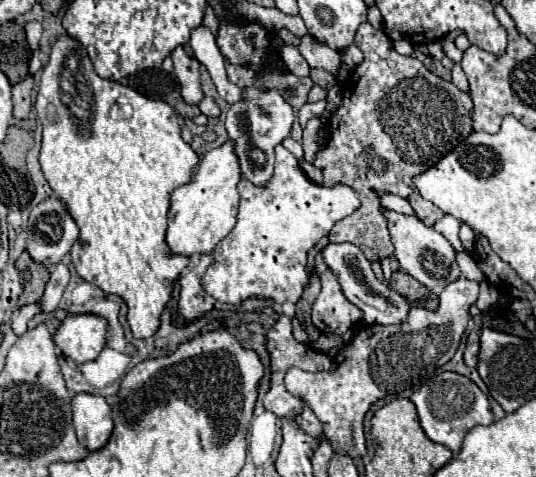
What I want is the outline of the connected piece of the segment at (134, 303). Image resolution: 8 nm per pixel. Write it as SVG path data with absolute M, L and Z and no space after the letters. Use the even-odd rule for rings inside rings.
M61 36L57 38L57 42L53 44L51 48L51 56L49 56L49 62L47 66L43 66L43 72L41 72L41 82L39 82L39 94L37 94L37 100L35 100L35 110L37 110L37 118L43 126L43 146L41 146L41 156L39 156L39 162L41 162L41 168L43 168L43 174L51 186L51 190L67 204L71 216L75 218L81 234L77 238L77 242L73 244L71 248L71 260L73 260L73 266L77 270L77 274L99 286L105 294L115 294L115 296L121 296L125 300L125 304L129 306L129 314L127 314L127 320L129 320L129 326L133 330L133 336L135 338L151 338L155 334L155 330L159 328L159 316L165 308L165 304L169 302L171 298L171 292L173 292L173 282L177 280L177 276L181 274L181 270L185 268L185 264L189 262L189 258L185 256L171 256L169 254L169 248L165 244L165 230L167 230L167 210L169 210L169 196L175 188L179 188L181 184L187 184L193 176L193 166L199 162L195 150L191 148L191 144L187 144L183 138L181 138L181 128L179 128L179 116L175 114L175 110L163 102L163 100L151 100L151 98L145 98L141 96L139 92L135 92L133 88L129 86L123 86L119 82L111 82L111 80L105 80L101 76L97 76L97 72L93 70L93 62L87 54L87 50L71 36ZM119 94L125 94L133 106L133 116L131 118L121 118L121 120L113 120L109 116L109 110L111 110L111 98L113 96L119 96Z

